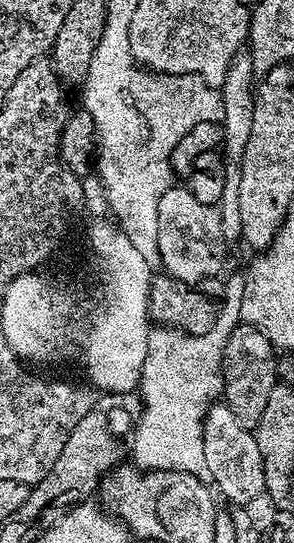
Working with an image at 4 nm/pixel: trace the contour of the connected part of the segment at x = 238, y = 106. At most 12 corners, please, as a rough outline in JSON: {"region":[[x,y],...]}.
{"region":[[247,52],[220,88],[225,137],[218,204],[228,243],[242,237],[240,182],[252,133],[256,72]]}

